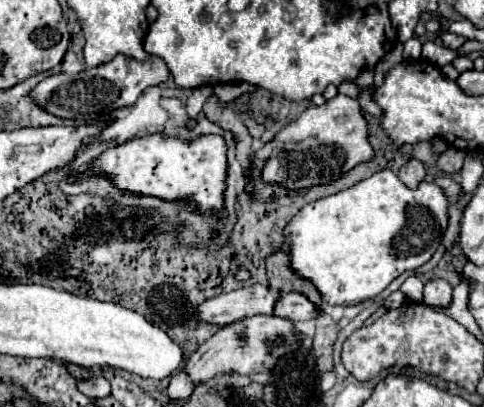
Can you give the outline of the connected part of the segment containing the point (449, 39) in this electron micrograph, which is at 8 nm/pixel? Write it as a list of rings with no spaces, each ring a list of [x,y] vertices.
[[[442,30],[440,36],[444,38],[444,46],[446,46],[446,48],[452,48],[452,50],[458,50],[458,48],[466,42],[464,36],[456,36],[456,34],[448,32],[448,30]]]

